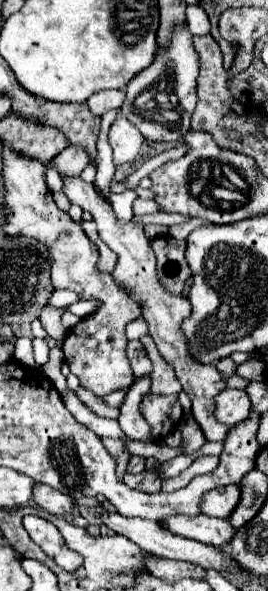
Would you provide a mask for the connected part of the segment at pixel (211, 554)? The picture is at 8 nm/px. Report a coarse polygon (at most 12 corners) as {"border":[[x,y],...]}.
{"border":[[100,517],[108,529],[158,557],[218,571],[234,567],[220,549],[168,533],[156,521]]}

